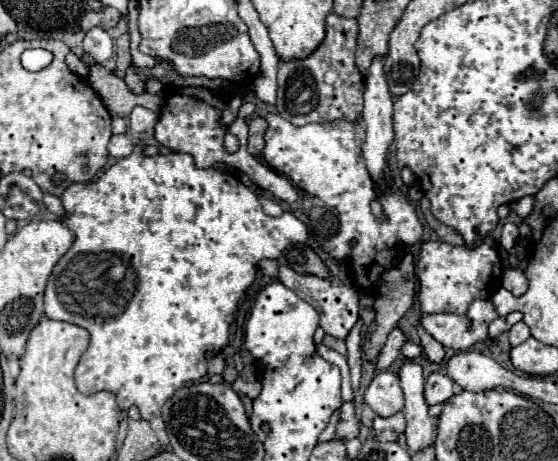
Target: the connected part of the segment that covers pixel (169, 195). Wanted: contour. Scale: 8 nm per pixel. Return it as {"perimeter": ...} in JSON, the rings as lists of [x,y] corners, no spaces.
{"perimeter":[[[136,146],[136,150],[128,156],[112,164],[96,182],[88,184],[72,184],[64,196],[62,196],[64,210],[68,218],[64,224],[76,234],[74,246],[62,256],[62,260],[54,266],[52,276],[46,286],[44,296],[44,310],[46,316],[52,320],[66,320],[72,324],[78,324],[90,332],[90,346],[82,354],[80,364],[76,366],[76,386],[84,394],[94,394],[100,390],[108,390],[116,396],[118,406],[122,410],[128,410],[130,406],[138,406],[144,420],[152,420],[154,416],[160,416],[160,408],[164,402],[186,382],[196,382],[206,374],[208,360],[214,358],[222,348],[228,346],[228,328],[234,320],[234,310],[244,294],[244,290],[254,282],[256,278],[256,266],[264,258],[278,258],[284,248],[290,244],[306,244],[308,242],[308,230],[306,224],[300,222],[292,212],[282,212],[282,216],[272,218],[266,216],[258,198],[250,188],[246,188],[240,180],[236,180],[232,174],[226,174],[216,168],[194,168],[190,154],[156,154],[156,156],[144,156],[142,148]]]}

